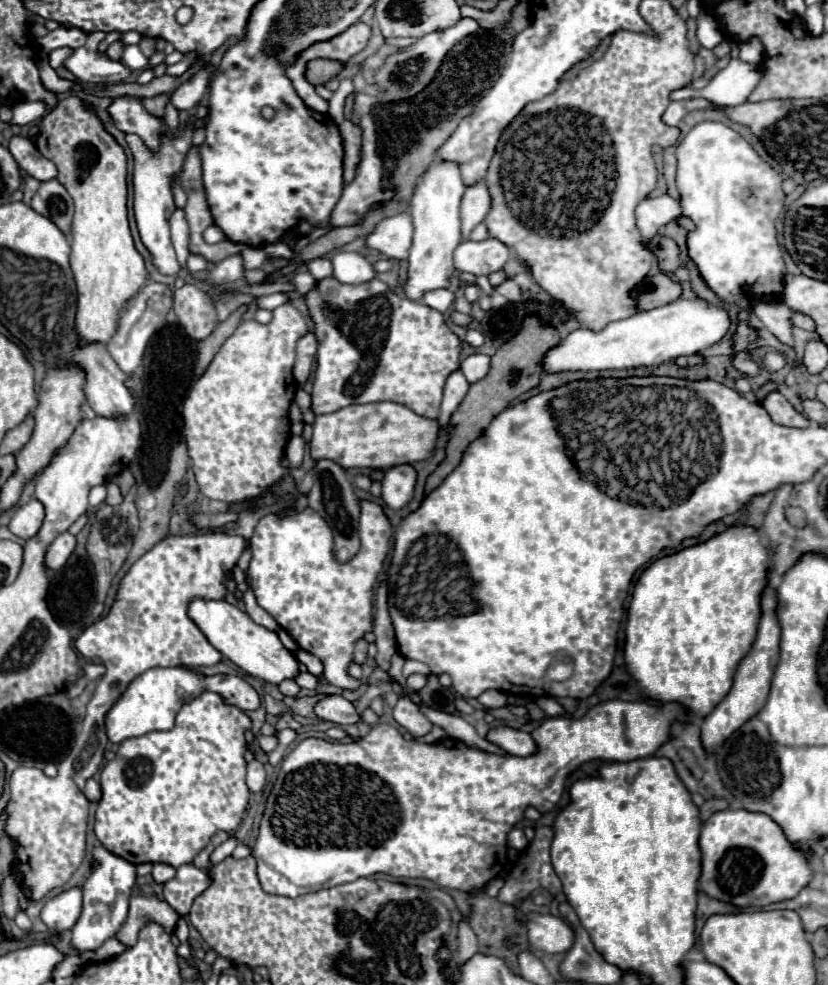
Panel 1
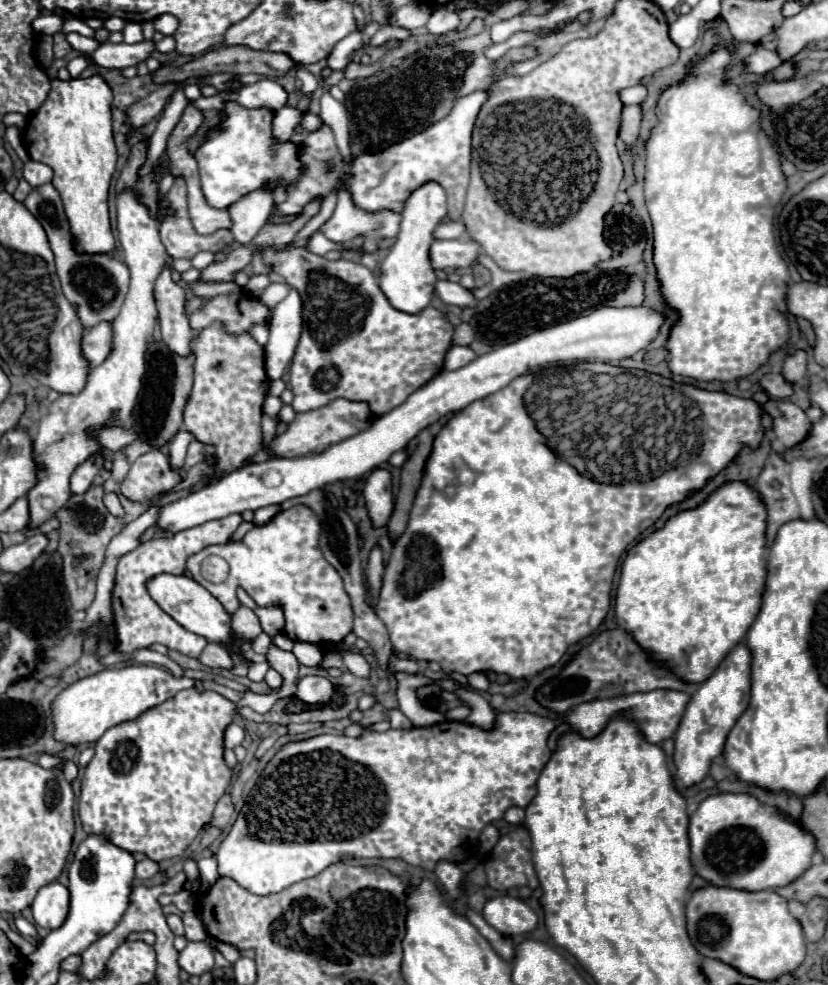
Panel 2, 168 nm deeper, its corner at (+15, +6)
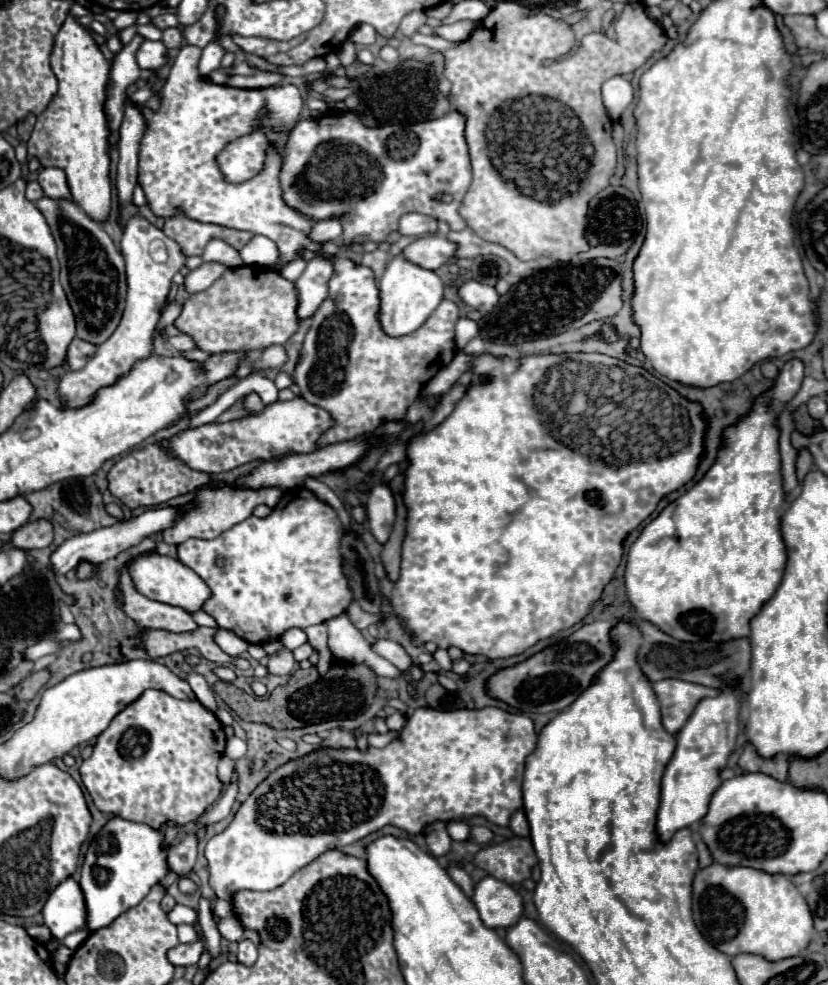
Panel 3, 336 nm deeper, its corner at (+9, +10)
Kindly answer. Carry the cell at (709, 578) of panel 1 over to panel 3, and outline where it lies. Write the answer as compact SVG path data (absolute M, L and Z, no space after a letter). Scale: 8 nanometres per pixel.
M790 359L786 361L786 365L782 367L778 379L774 381L774 387L764 391L762 395L758 395L748 411L748 415L740 417L736 425L730 425L722 431L722 443L718 447L718 455L716 461L712 463L712 467L706 471L706 475L692 487L688 489L684 495L680 495L674 503L668 503L658 517L654 517L640 533L640 537L632 543L630 551L628 551L628 561L626 561L626 571L624 571L624 579L626 579L626 591L628 591L628 599L636 611L636 615L644 621L654 623L658 629L662 629L664 633L680 639L680 641L700 641L700 639L712 639L712 641L730 641L730 639L740 639L740 637L748 637L750 633L750 619L754 617L754 613L758 613L758 609L774 595L776 587L782 581L782 573L786 567L786 545L782 541L782 533L780 533L780 507L784 505L784 489L782 489L782 475L780 475L780 449L778 449L778 437L780 437L780 429L776 425L780 409L796 395L796 391L800 389L804 379L804 365L798 359Z

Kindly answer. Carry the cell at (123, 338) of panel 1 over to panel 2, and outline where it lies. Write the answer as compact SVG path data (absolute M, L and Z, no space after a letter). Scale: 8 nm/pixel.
M102 321L100 325L84 331L82 353L90 361L90 367L102 365L110 351L112 351L112 321Z

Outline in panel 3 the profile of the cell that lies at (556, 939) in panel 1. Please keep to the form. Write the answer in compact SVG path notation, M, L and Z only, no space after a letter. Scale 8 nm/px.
M484 877L474 885L472 903L482 923L490 929L510 927L524 913L522 897L508 883L494 877Z

